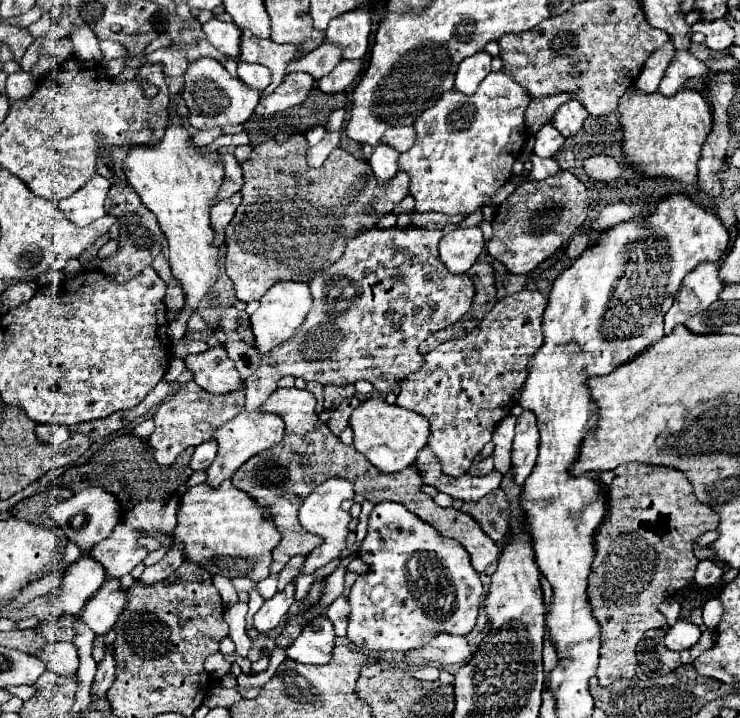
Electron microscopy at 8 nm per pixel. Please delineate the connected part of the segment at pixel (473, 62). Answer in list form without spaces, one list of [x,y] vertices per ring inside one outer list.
[[[484,50],[462,60],[458,66],[458,72],[456,72],[456,86],[454,88],[464,94],[474,94],[476,88],[480,86],[480,82],[492,72],[490,62],[492,62],[492,56]]]

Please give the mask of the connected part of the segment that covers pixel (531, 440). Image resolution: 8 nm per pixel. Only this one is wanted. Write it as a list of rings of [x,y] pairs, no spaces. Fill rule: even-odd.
[[[524,410],[522,416],[518,418],[516,424],[516,438],[512,444],[512,472],[514,472],[514,482],[518,486],[524,484],[524,480],[530,476],[536,454],[538,454],[538,428],[536,428],[536,418],[532,412]]]

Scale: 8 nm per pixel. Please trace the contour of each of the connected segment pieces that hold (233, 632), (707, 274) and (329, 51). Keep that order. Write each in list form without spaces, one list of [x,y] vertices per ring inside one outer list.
[[[238,602],[232,608],[226,608],[224,612],[224,620],[230,626],[228,636],[236,644],[238,656],[246,656],[250,650],[250,638],[246,636],[246,612],[248,612],[248,606],[244,602]]]
[[[702,262],[682,280],[680,292],[674,296],[674,304],[664,320],[666,334],[670,334],[676,324],[684,324],[686,318],[706,310],[718,300],[718,294],[724,288],[718,270],[720,262]]]
[[[322,44],[308,56],[300,60],[292,60],[288,64],[286,72],[308,72],[316,80],[326,76],[336,68],[336,64],[342,60],[342,46],[340,44]]]

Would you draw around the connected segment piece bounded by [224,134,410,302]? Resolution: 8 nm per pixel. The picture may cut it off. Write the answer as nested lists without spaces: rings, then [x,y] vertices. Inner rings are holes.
[[[292,134],[282,144],[278,144],[276,140],[266,140],[254,146],[254,156],[248,158],[246,164],[242,164],[242,204],[238,206],[232,222],[226,226],[224,256],[226,274],[234,284],[238,300],[258,300],[276,282],[310,282],[314,276],[318,276],[320,272],[324,272],[340,260],[340,256],[346,250],[346,244],[352,238],[356,238],[360,232],[372,230],[376,222],[382,216],[390,214],[394,206],[408,194],[410,178],[404,172],[398,172],[394,180],[378,186],[374,174],[370,172],[370,164],[364,160],[356,160],[342,148],[334,148],[320,168],[310,168],[306,164],[306,146],[308,142],[302,134]]]

